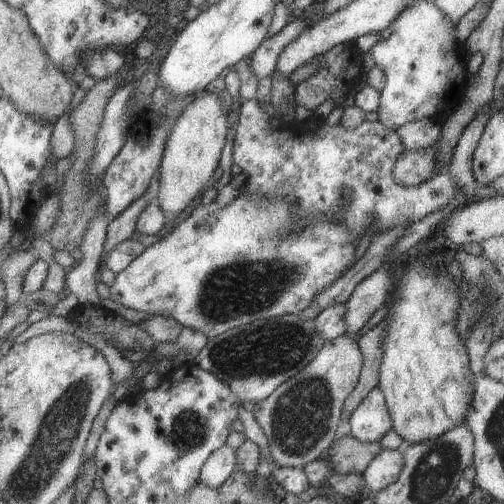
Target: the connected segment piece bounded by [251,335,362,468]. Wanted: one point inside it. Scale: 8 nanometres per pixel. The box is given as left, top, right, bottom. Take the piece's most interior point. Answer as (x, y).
(300, 419)

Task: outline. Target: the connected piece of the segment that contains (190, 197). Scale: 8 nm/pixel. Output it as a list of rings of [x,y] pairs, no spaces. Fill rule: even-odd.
[[[201,91],[183,108],[171,127],[162,150],[158,177],[159,208],[171,216],[180,214],[206,190],[207,182],[217,168],[217,160],[227,135],[227,112],[221,108],[219,96]]]

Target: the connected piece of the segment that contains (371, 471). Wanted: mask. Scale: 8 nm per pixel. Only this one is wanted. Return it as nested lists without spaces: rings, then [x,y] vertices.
[[[381,449],[362,472],[364,484],[371,492],[377,492],[395,482],[401,474],[403,454],[399,449]]]

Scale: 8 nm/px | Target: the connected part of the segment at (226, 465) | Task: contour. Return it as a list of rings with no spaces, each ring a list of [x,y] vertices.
[[[225,443],[207,457],[200,468],[200,480],[209,488],[217,488],[235,469],[235,449]]]

